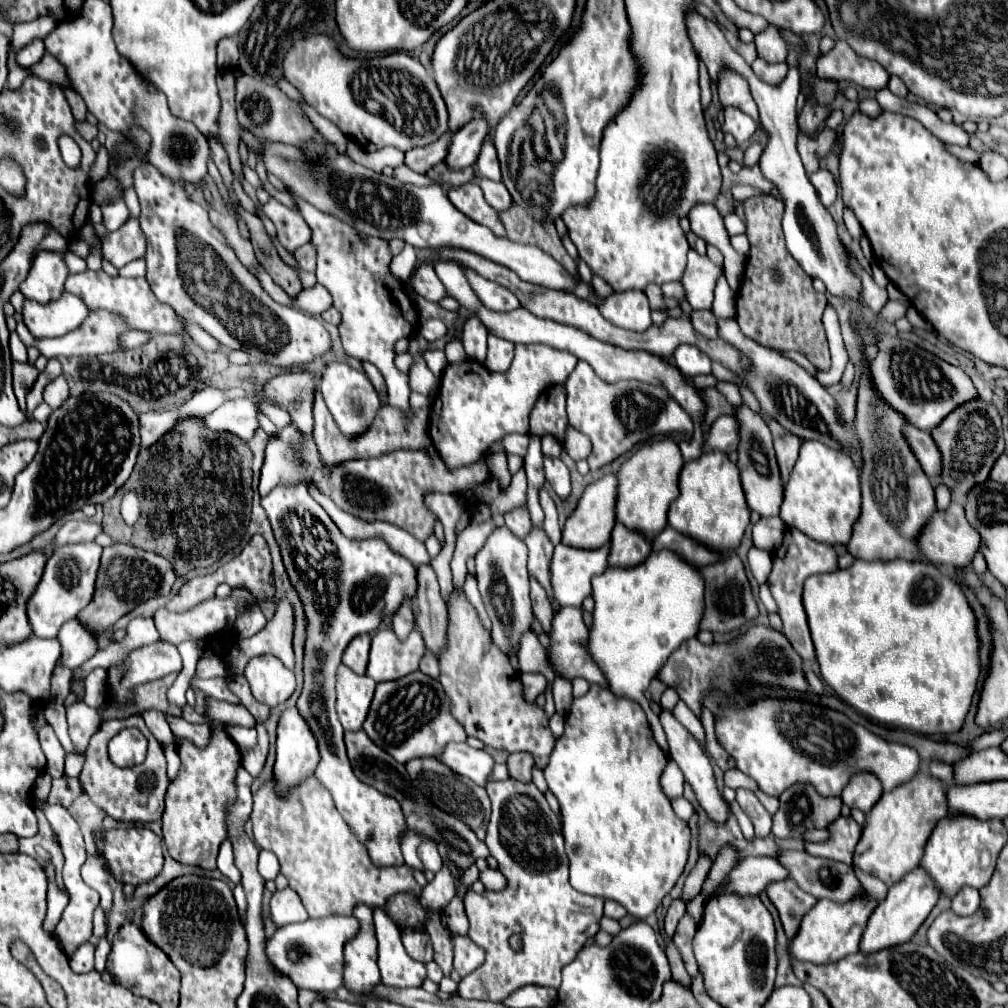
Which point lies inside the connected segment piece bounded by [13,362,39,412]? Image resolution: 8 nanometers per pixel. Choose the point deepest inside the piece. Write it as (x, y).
(24, 375)

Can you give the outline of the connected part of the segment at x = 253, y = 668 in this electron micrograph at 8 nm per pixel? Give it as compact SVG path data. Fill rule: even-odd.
M271 654L251 658L243 676L249 680L253 696L271 708L283 704L295 690L293 672Z

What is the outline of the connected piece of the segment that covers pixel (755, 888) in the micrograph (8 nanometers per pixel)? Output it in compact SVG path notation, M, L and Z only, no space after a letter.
M749 856L741 860L723 882L725 892L739 892L739 894L759 894L767 888L767 884L785 880L787 868L779 864L777 858L771 856Z

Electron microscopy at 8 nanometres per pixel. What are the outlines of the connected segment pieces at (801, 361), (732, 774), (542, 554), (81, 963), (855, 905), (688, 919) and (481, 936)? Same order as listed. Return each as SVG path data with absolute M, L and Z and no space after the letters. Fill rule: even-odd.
M783 351L783 354L785 354L787 358L791 358L791 360L795 360L797 364L803 366L807 372L815 376L817 369L811 364L811 362L809 362L809 360L807 360L807 358L805 358L805 356L795 351Z
M727 770L725 772L725 786L729 788L749 788L749 790L759 790L759 786L755 786L755 780L747 778L743 772L739 770Z
M531 526L525 544L529 548L529 574L541 582L551 600L551 582L549 582L549 560L553 556L553 544L545 534L545 528Z
M93 944L79 946L75 950L75 954L69 958L71 968L75 972L89 972L89 970L93 970L93 952L95 952L95 946Z
M863 896L857 900L851 900L847 904L837 904L831 900L819 900L801 920L801 926L797 930L797 936L793 936L789 954L795 960L811 962L811 964L831 964L835 960L841 960L843 956L855 954L859 950L859 940L865 930L867 918L873 912L877 902L871 896Z
M685 914L683 920L679 920L679 926L675 930L675 936L673 936L673 944L677 946L677 950L681 952L683 956L683 962L685 962L685 968L691 976L697 976L699 971L695 956L693 956L693 950L691 950L691 938L697 930L697 924L693 920L691 914Z
M509 778L503 782L489 782L485 788L491 798L491 820L485 844L499 862L499 870L509 884L503 892L485 890L485 894L477 894L471 890L463 900L471 924L469 938L485 948L487 958L481 968L459 982L457 994L461 998L501 1002L527 984L559 988L561 968L599 932L603 898L581 894L569 884L561 820L533 782L523 784ZM551 836L559 836L559 840ZM511 934L521 934L521 952L511 950Z

